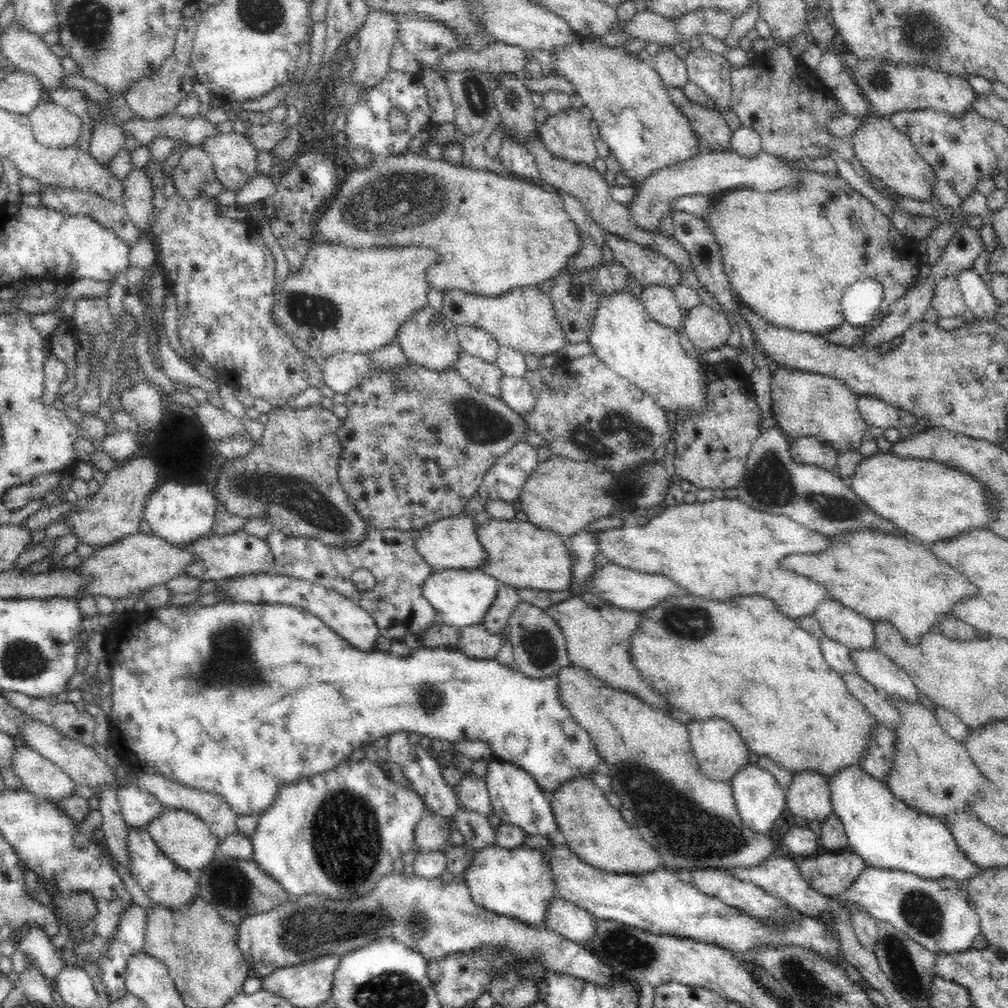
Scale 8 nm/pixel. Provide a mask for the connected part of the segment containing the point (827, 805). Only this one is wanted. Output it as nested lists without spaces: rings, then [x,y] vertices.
[[[800,771],[794,774],[785,797],[788,810],[796,818],[823,822],[833,813],[827,780],[818,771]]]

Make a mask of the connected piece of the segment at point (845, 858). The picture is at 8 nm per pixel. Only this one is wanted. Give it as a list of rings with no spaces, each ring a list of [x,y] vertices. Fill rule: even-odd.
[[[820,851],[812,857],[791,858],[806,883],[816,892],[830,897],[844,892],[868,867],[860,854],[833,854]]]

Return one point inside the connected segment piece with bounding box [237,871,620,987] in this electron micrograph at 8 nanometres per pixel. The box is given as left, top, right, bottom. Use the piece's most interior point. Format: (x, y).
(430, 917)

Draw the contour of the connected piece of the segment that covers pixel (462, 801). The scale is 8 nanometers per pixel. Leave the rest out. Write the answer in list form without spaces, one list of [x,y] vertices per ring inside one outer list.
[[[474,771],[463,773],[463,777],[453,788],[456,790],[456,795],[459,796],[457,803],[460,808],[484,817],[488,817],[493,811],[486,781]]]

